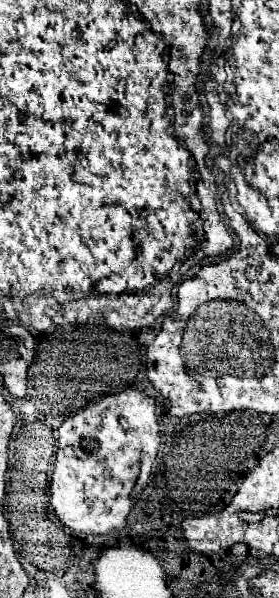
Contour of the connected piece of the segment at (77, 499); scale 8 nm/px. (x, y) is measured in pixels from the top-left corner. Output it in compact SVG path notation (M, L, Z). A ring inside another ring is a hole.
M121 391L89 403L79 413L67 417L59 427L59 457L53 473L51 507L63 525L77 533L101 535L111 529L121 529L133 507L133 489L139 477L143 455L157 455L159 425L155 417L155 399L141 391Z

